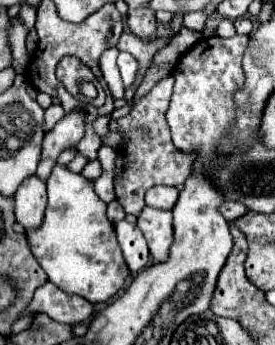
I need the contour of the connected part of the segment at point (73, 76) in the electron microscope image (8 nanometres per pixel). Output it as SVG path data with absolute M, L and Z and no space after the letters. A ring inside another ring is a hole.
M62 58L60 66L56 68L56 78L66 86L66 90L82 100L82 94L78 92L78 82L80 80L90 80L94 82L94 74L92 70L88 70L88 66L82 66L82 62L78 58Z

